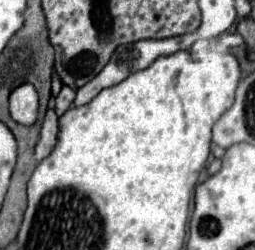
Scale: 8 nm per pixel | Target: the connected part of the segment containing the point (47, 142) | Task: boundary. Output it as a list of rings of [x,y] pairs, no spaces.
[[[54,109],[46,111],[46,119],[42,123],[42,133],[40,133],[40,141],[36,145],[36,161],[42,161],[56,145],[56,135],[58,135],[58,117],[54,113]]]

